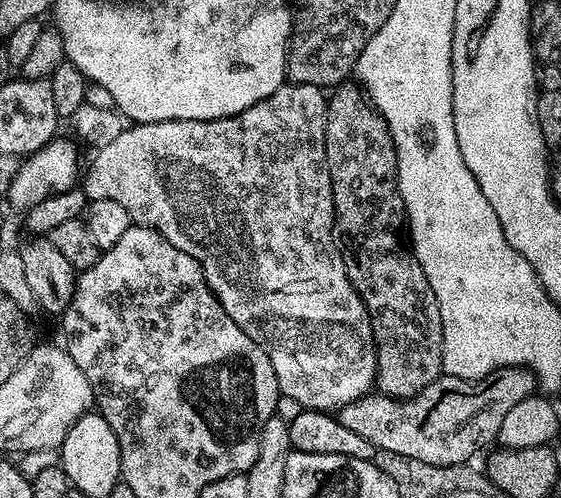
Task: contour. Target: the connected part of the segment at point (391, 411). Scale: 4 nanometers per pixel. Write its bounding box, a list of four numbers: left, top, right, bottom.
[337,365,537,465]

